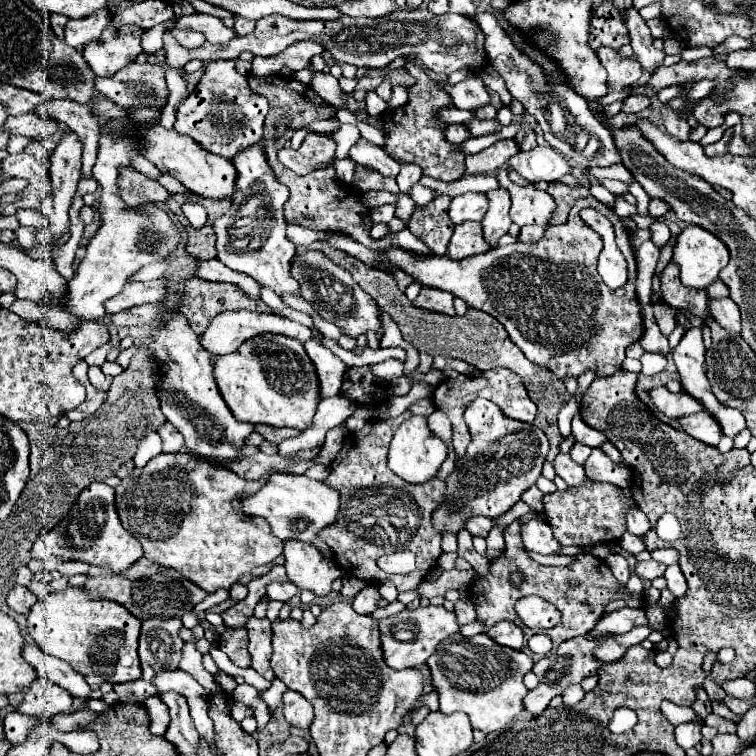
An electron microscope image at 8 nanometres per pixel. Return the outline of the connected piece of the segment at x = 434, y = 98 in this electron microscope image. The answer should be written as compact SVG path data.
M421 77L409 93L409 103L399 109L387 109L381 117L381 129L385 131L385 151L399 163L415 163L425 175L439 181L455 181L463 177L465 157L455 151L455 145L445 141L443 125L435 121L435 111L441 107L453 107L451 97L435 85L429 77Z

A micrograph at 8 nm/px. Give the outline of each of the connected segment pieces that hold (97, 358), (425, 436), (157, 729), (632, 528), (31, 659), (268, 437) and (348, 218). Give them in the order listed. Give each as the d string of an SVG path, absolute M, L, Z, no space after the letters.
M105 343L105 345L101 345L99 349L95 349L93 355L89 355L89 365L101 367L101 365L105 363L105 357L107 357L107 351L109 351L109 349L111 349L111 343Z
M413 415L407 421L403 421L393 435L389 447L389 469L407 483L425 483L437 475L445 457L447 457L447 445L439 437L433 437L425 417Z
M151 697L151 699L147 699L147 701L145 701L145 709L147 709L149 717L151 717L149 731L151 731L153 735L159 735L159 737L165 735L165 729L167 729L167 725L169 725L169 711L167 711L167 707L163 705L161 697Z
M633 507L631 511L629 511L629 523L627 523L627 531L631 533L631 535L637 535L637 537L643 537L647 531L651 531L653 529L653 525L649 523L649 519L647 519L647 515L639 509L639 507Z
M25 643L23 651L21 651L23 659L35 667L37 675L49 679L51 683L67 689L73 697L81 697L87 699L87 695L91 693L91 687L85 683L85 679L71 669L69 663L51 657L49 653L45 653L39 645L35 643Z
M255 425L255 431L261 433L263 439L269 443L281 443L283 439L301 435L301 431L297 431L297 429L277 429L277 427L269 427L269 425Z
M287 133L285 137L281 137L281 141L271 141L265 145L267 149L267 159L269 159L269 167L273 169L277 181L281 181L283 185L289 187L291 195L289 195L289 201L285 205L285 219L287 223L295 223L295 225L303 225L303 227L311 227L311 229L317 229L317 231L347 231L349 235L353 235L357 241L361 241L361 245L365 243L369 249L391 249L391 245L397 245L401 249L409 249L413 253L417 253L417 257L427 257L427 255L433 255L429 251L427 245L423 245L423 241L419 237L415 237L409 229L403 229L399 233L393 233L389 237L383 237L383 239L377 239L373 241L369 237L369 231L371 231L371 213L365 205L359 203L359 193L357 193L357 199L353 195L353 191L349 189L349 185L345 183L339 183L337 175L335 175L335 169L333 167L327 167L327 169L321 169L321 171L313 171L305 177L297 177L295 173L291 173L291 169L283 167L277 159L277 153L279 149L285 145L285 139L291 137L291 133Z

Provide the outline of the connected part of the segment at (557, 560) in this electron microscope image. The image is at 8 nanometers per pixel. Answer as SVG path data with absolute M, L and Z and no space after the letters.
M528 552L529 556L537 563L545 566L568 567L575 561L575 556L548 555L544 556L535 552Z

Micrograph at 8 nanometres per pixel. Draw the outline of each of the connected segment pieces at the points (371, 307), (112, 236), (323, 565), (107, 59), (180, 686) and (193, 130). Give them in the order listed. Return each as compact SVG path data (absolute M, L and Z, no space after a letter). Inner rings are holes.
M305 251L293 255L291 277L301 285L301 297L311 303L325 321L335 323L343 335L363 335L367 331L383 333L377 303L357 285L349 271L329 261L321 251Z
M101 131L101 147L97 155L97 163L93 167L93 177L101 185L101 227L95 237L87 245L87 253L75 271L75 277L65 285L65 297L59 301L49 301L49 305L41 303L45 311L59 307L81 321L99 321L105 315L103 303L117 295L127 279L139 271L147 263L155 263L165 259L181 241L181 233L173 225L169 213L161 207L161 203L147 203L141 209L129 209L119 199L117 175L121 165L131 165L131 155L137 155L137 143L129 137L115 137L113 133Z
M287 541L283 555L289 581L299 589L313 591L317 597L329 595L331 583L343 577L343 569L333 559L323 559L311 543Z
M111 25L101 33L99 43L93 41L85 45L81 55L97 77L111 77L131 63L131 59L137 59L141 53L141 33L143 29L135 25L125 25L121 29Z
M175 669L175 671L161 671L155 679L153 685L159 689L159 693L171 689L179 695L183 695L189 703L191 709L191 717L195 721L195 727L199 729L199 733L207 739L209 747L213 747L213 721L207 715L207 693L205 689L185 671Z
M209 61L193 93L179 105L175 129L199 141L203 149L233 159L245 147L259 143L267 111L267 99L249 89L247 79L235 71L235 61Z

